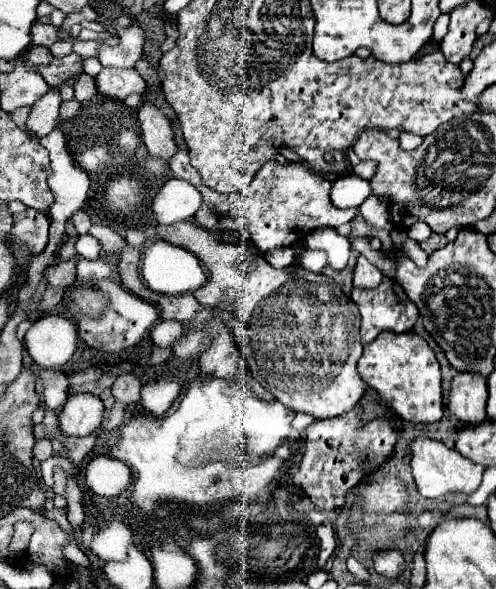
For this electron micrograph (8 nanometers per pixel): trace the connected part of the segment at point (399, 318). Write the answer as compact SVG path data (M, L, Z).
M382 278L380 286L374 290L362 290L362 288L354 288L352 292L352 300L358 306L360 314L362 314L362 326L360 326L360 336L362 336L362 344L372 342L380 332L384 330L392 330L396 334L402 332L410 332L416 318L418 318L418 310L416 306L408 300L408 296L404 294L402 286L398 282L394 282L392 278Z

